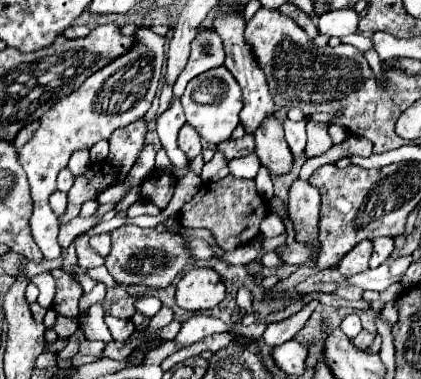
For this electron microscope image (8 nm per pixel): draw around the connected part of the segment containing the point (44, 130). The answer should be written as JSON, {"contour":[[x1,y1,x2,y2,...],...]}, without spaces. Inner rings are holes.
{"contour":[[140,27,136,35,138,35,138,45,130,49,126,57,118,57,118,61,112,61,110,65,106,65,106,69,100,69,98,73,90,75,80,85,80,89,76,89,74,93,58,101,54,107,50,107,42,115,40,127,34,131,32,139,18,151,18,159,28,175,32,201,34,201,34,211,30,215,30,229,34,241,44,253,44,259,56,259,60,255,60,245,56,241,60,223,48,205,50,195,56,191,56,177,60,169,68,165,70,155,74,151,90,149,94,143,102,139,110,139,110,135,116,129,122,129,142,119,154,101,162,73,162,63,164,63,166,37,160,37,146,27]]}

